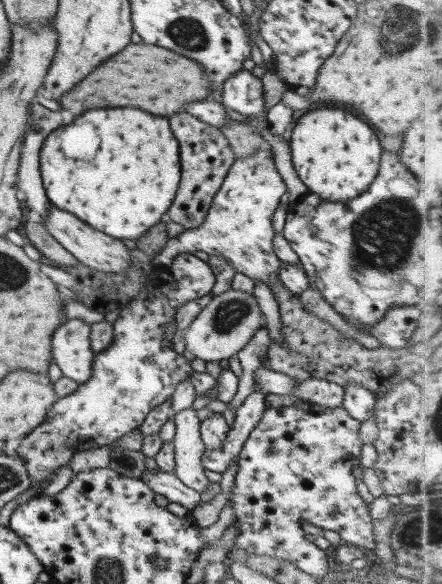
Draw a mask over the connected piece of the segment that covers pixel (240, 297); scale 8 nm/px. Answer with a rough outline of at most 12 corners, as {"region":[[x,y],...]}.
{"region":[[231,287],[185,329],[207,363],[237,355],[263,326],[255,295]]}

